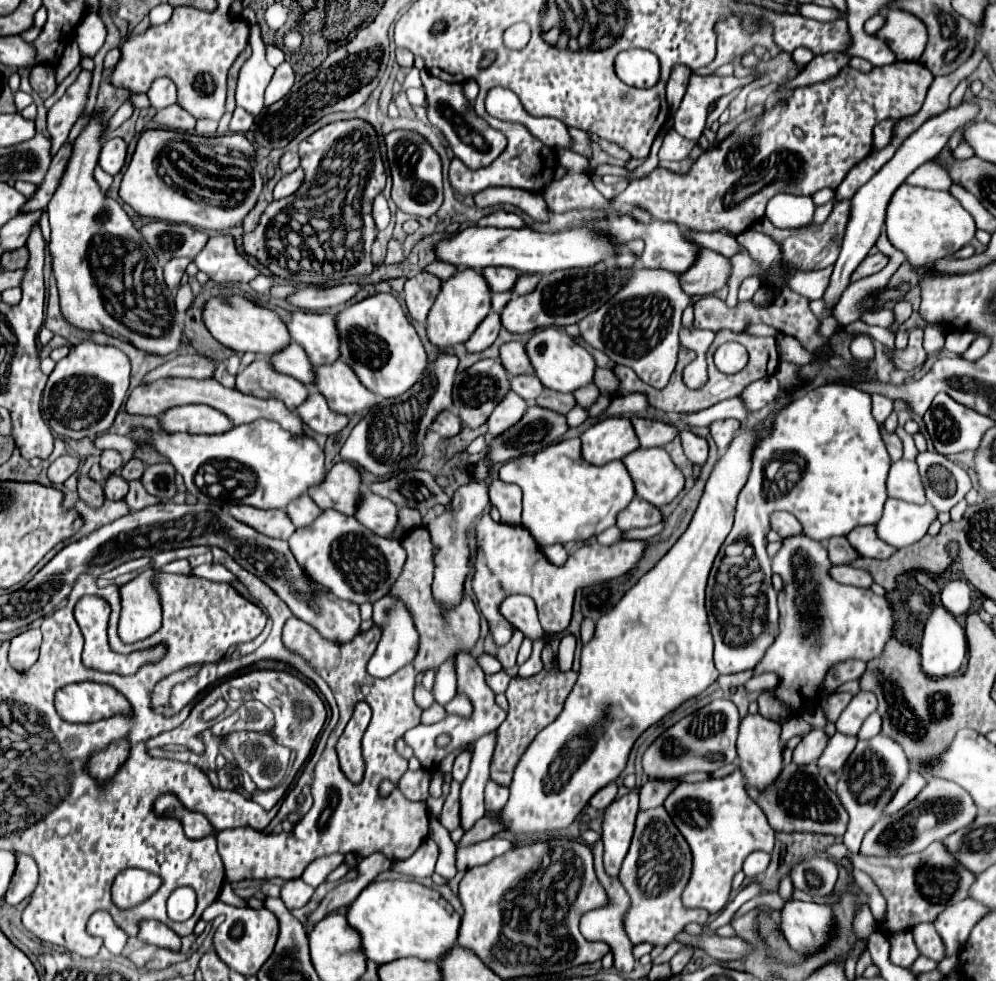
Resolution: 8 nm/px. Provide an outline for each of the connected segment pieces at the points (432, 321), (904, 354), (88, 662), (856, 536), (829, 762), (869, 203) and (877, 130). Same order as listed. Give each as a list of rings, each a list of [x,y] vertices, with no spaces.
[[[460,270],[452,278],[444,280],[440,286],[440,294],[436,296],[434,306],[430,308],[426,320],[428,340],[440,350],[446,350],[456,344],[464,344],[466,340],[470,340],[470,336],[474,334],[474,330],[486,318],[488,312],[490,312],[490,288],[486,280],[476,270]]]
[[[915,328],[909,333],[908,345],[905,349],[894,348],[889,351],[889,357],[900,370],[914,370],[924,364],[927,353],[923,348],[924,330]]]
[[[90,630],[86,632],[86,642],[84,642],[84,652],[82,652],[82,664],[92,670],[102,670],[102,672],[116,672],[116,674],[136,674],[138,666],[158,662],[166,654],[166,648],[162,644],[156,644],[146,650],[136,650],[128,656],[112,652],[106,644],[102,644],[102,630]]]
[[[858,526],[854,528],[848,536],[848,542],[860,552],[860,556],[868,556],[868,558],[890,558],[894,552],[898,552],[898,548],[882,542],[876,534],[876,526]]]
[[[836,732],[834,738],[830,740],[830,744],[826,746],[826,750],[822,752],[822,756],[818,758],[818,766],[820,768],[828,768],[832,772],[838,772],[846,758],[852,754],[854,746],[856,746],[856,736],[848,736],[848,734],[842,734],[842,732]]]
[[[962,102],[958,108],[948,108],[940,116],[930,118],[930,122],[924,122],[910,138],[906,138],[906,142],[898,148],[898,154],[894,154],[894,158],[888,164],[884,164],[880,168],[880,172],[874,174],[874,178],[868,180],[854,194],[854,198],[852,198],[852,210],[850,210],[850,222],[848,222],[848,228],[846,228],[842,250],[840,250],[840,256],[838,256],[838,260],[834,264],[834,272],[832,272],[830,284],[826,288],[826,294],[822,298],[824,304],[826,304],[826,308],[834,308],[840,302],[844,290],[850,286],[850,278],[852,278],[854,270],[860,266],[860,262],[868,256],[868,250],[874,246],[880,230],[884,228],[886,208],[888,208],[888,202],[890,202],[894,190],[906,180],[906,176],[910,172],[914,172],[924,162],[932,160],[948,144],[952,132],[956,132],[962,126],[966,126],[966,122],[972,122],[978,116],[978,112],[980,112],[978,102]]]
[[[886,120],[874,126],[874,150],[882,150],[882,146],[890,142],[890,126],[894,126],[894,120]]]

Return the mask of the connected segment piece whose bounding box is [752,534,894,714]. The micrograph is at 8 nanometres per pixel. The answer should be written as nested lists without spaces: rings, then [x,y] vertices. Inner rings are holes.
[[[804,534],[784,540],[780,552],[772,558],[772,570],[780,574],[784,582],[784,588],[778,592],[780,632],[752,672],[754,676],[766,674],[766,672],[778,674],[780,682],[776,688],[772,688],[772,696],[778,698],[782,704],[786,704],[792,714],[804,714],[806,710],[812,708],[812,704],[818,698],[820,684],[836,664],[842,664],[846,660],[870,662],[874,658],[880,658],[888,640],[894,638],[894,616],[888,600],[884,596],[876,596],[870,588],[856,588],[856,586],[836,582],[830,576],[830,568],[832,568],[832,562],[826,554],[826,546]],[[804,688],[814,690],[814,694],[802,696]]]

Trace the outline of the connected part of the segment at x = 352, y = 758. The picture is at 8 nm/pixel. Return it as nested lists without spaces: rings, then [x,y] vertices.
[[[358,702],[354,708],[354,714],[336,746],[340,766],[352,782],[360,782],[362,774],[364,774],[360,740],[362,740],[364,730],[368,728],[368,722],[370,722],[370,706],[366,702]]]

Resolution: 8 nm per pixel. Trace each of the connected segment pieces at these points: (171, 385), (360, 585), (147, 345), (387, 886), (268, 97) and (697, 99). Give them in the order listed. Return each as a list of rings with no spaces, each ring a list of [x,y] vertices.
[[[166,378],[166,380],[158,380],[158,382],[152,382],[152,384],[140,384],[138,388],[132,390],[132,394],[128,396],[128,402],[126,402],[126,410],[130,414],[146,414],[146,416],[158,416],[158,414],[164,414],[166,410],[170,408],[176,408],[176,406],[184,406],[184,404],[206,404],[206,406],[212,406],[220,412],[224,412],[234,424],[248,424],[248,422],[254,422],[254,420],[260,420],[260,418],[266,418],[266,420],[274,420],[278,422],[284,430],[288,430],[290,434],[294,436],[304,436],[304,422],[300,416],[296,416],[294,412],[290,412],[284,402],[280,400],[274,400],[274,398],[268,398],[268,400],[258,400],[256,396],[248,396],[248,394],[242,394],[238,392],[236,388],[226,388],[222,386],[216,378],[206,378],[206,380],[194,380],[194,378]]]
[[[326,510],[322,512],[320,518],[314,520],[314,524],[298,528],[290,538],[290,550],[312,582],[324,586],[340,600],[348,600],[354,604],[364,604],[364,602],[374,604],[376,600],[384,598],[390,592],[392,584],[398,580],[406,562],[406,550],[402,550],[402,544],[398,540],[382,538],[372,530],[368,530],[366,526],[362,526],[354,516],[344,516],[338,510]]]
[[[92,116],[90,124],[76,138],[76,148],[68,162],[66,174],[62,176],[60,186],[46,208],[50,216],[50,228],[52,228],[52,240],[48,250],[54,260],[52,270],[58,282],[60,308],[64,318],[82,330],[88,330],[88,332],[102,330],[114,338],[122,338],[134,344],[144,352],[164,356],[174,352],[182,338],[182,330],[176,322],[174,296],[164,284],[162,266],[158,264],[156,254],[150,250],[150,246],[146,246],[146,240],[142,240],[142,236],[138,234],[138,230],[134,228],[132,220],[122,210],[122,206],[116,200],[108,198],[92,176],[92,170],[100,154],[102,130],[104,130],[104,122]]]
[[[414,880],[370,882],[348,906],[346,918],[350,926],[362,934],[362,948],[376,964],[406,956],[440,962],[454,948],[462,922],[462,916],[440,896],[440,892]]]
[[[282,62],[276,68],[276,72],[274,72],[274,76],[272,76],[272,80],[270,80],[270,84],[265,90],[264,106],[269,107],[278,102],[280,98],[284,98],[290,92],[292,84],[294,84],[294,70],[288,62]]]
[[[692,74],[684,100],[674,114],[674,130],[684,138],[698,142],[698,138],[706,128],[708,104],[718,100],[724,94],[730,94],[738,86],[740,86],[740,80],[736,76],[722,78],[722,76]]]

